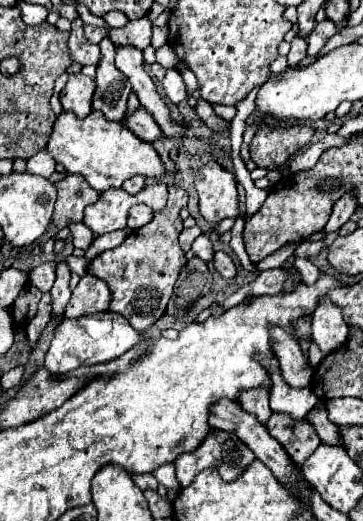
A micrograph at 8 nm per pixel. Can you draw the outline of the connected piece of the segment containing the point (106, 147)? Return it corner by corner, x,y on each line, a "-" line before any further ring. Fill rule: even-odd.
92,110
86,118
76,118
70,112
62,112
56,118
46,150
52,154
56,162
60,162
68,174
82,174
88,184
102,192
108,188
120,188
126,178
144,176
144,178
164,178
166,166
152,142
144,142
126,130
124,124
106,120
104,114

